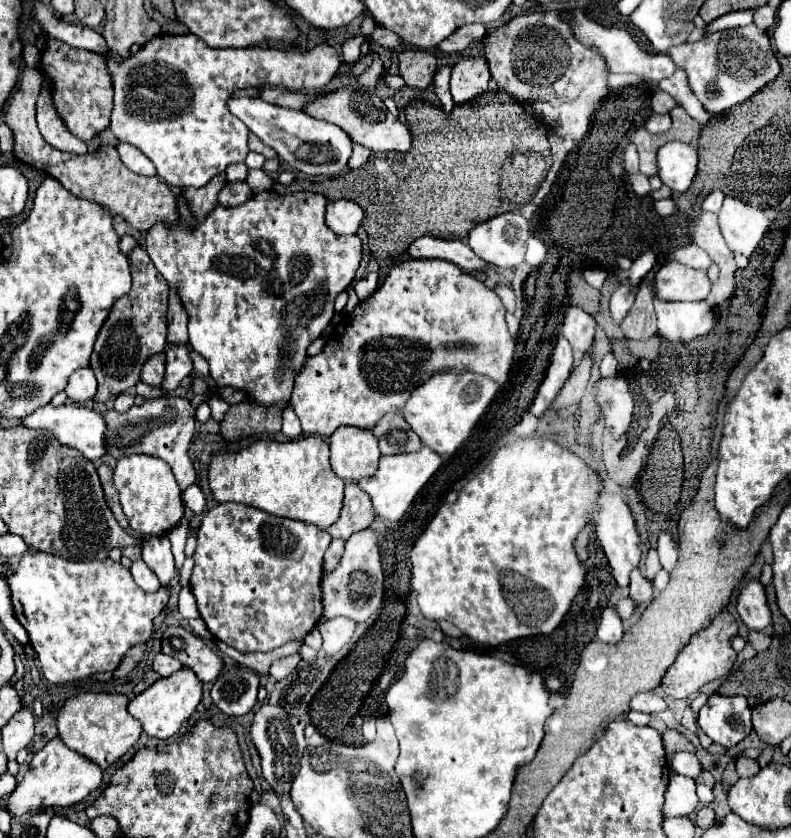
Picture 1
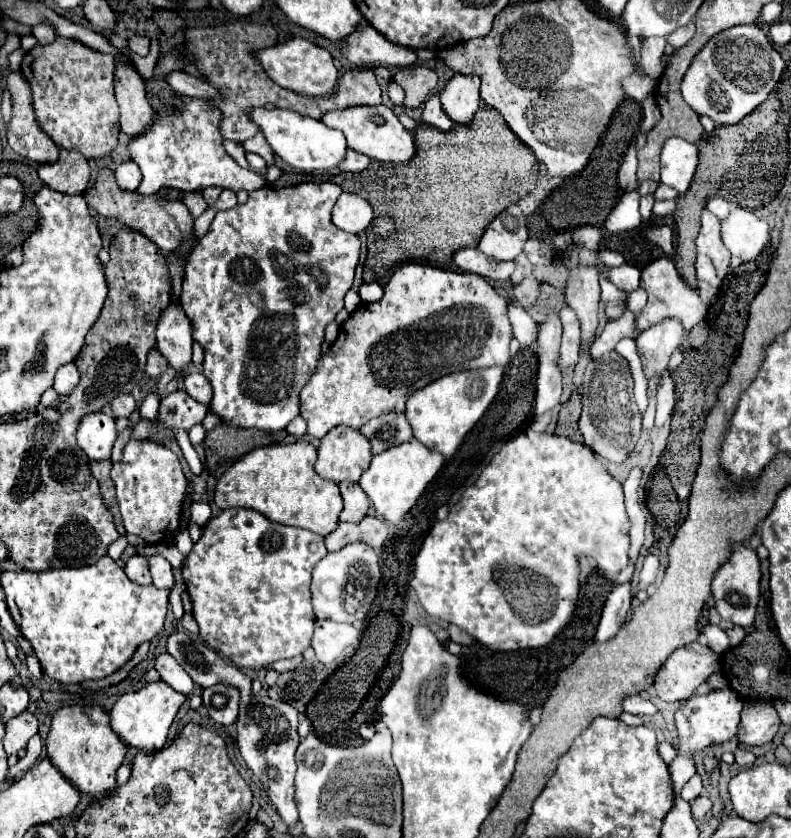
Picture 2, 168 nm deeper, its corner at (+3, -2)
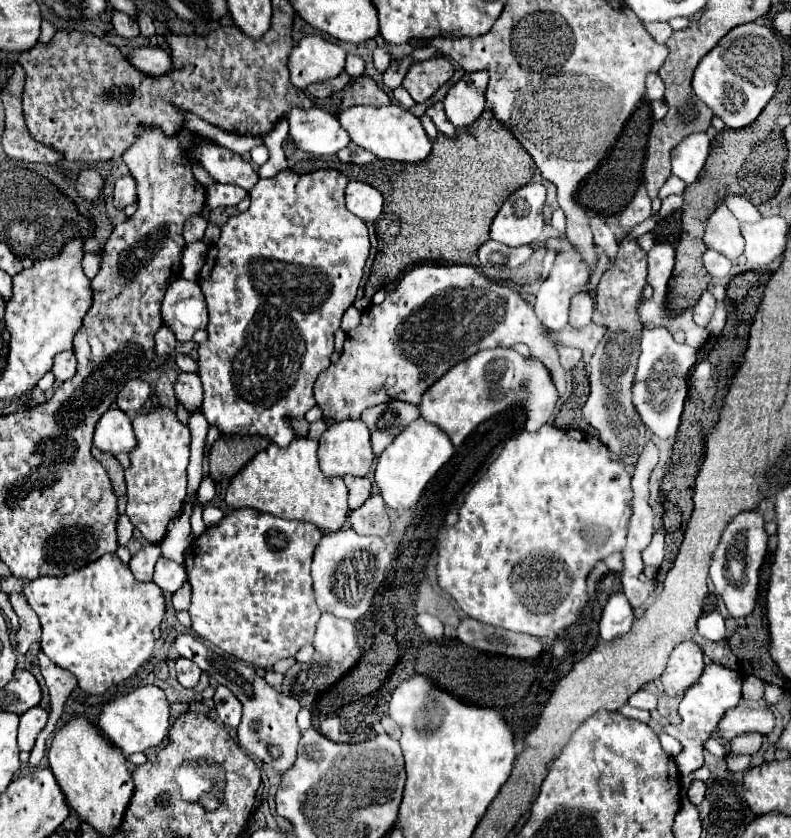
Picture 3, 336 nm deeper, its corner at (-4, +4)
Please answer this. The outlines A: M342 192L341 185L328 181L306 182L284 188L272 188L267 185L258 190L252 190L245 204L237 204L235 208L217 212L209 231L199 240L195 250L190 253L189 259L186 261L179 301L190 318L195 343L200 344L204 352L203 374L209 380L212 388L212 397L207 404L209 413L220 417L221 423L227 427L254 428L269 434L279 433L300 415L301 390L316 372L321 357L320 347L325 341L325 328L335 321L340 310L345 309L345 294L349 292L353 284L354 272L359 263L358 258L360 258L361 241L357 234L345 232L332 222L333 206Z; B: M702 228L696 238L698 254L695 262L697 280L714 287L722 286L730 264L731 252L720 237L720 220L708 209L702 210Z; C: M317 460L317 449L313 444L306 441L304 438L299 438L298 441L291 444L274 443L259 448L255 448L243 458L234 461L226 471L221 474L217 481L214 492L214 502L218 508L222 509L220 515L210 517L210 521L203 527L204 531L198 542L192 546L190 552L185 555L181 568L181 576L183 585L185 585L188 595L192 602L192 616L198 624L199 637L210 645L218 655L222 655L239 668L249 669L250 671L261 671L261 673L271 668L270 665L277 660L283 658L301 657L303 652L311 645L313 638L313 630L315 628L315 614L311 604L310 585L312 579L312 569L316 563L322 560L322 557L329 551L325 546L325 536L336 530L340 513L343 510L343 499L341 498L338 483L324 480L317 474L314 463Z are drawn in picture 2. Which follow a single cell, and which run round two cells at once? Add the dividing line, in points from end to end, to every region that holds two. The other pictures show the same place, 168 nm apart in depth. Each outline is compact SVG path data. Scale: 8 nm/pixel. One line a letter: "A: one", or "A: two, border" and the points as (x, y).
A: one
B: two, border (698, 253), (704, 253), (708, 257), (713, 264), (716, 275), (721, 280)
C: two, border (222, 511), (232, 506), (255, 509), (277, 523), (304, 527), (324, 537)

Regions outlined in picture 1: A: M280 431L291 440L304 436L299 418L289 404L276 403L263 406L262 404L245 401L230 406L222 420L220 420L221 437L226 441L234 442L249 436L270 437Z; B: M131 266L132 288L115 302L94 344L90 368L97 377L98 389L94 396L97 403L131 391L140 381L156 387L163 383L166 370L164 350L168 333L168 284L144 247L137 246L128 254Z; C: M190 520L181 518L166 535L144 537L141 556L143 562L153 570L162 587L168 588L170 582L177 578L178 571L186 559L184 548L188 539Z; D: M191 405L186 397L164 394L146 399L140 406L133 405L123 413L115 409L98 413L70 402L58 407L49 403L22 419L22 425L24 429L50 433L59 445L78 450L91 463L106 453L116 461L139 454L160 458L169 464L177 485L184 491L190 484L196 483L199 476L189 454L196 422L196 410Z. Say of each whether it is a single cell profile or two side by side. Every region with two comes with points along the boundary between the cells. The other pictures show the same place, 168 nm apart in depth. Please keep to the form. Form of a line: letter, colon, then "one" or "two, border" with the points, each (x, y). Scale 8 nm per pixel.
A: two, border (287, 404), (281, 414), (281, 430)
B: two, border (163, 352), (154, 353), (141, 366), (140, 380)
C: two, border (166, 534), (171, 544), (175, 567), (178, 570)
D: two, border (101, 413), (100, 416), (105, 424), (103, 445), (106, 452)

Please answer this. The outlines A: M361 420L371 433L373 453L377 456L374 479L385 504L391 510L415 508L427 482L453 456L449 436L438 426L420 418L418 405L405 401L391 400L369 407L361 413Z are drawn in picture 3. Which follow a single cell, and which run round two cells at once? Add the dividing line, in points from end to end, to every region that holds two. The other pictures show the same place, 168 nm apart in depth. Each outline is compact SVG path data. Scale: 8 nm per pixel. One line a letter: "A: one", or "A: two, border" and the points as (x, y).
A: two, border (419, 418), (412, 421), (377, 456)

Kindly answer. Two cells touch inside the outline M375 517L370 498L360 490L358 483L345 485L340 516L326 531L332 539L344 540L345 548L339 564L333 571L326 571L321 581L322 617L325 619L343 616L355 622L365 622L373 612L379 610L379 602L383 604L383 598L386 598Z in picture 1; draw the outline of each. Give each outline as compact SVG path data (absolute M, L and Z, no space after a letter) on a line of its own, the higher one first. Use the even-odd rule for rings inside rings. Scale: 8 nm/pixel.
M358 483L345 485L344 500L340 516L327 529L332 539L341 539L346 542L352 534L365 528L375 526L376 518L370 498Z
M375 526L355 532L349 540L346 540L341 561L333 571L326 571L321 581L322 617L332 619L343 616L355 622L365 622L373 612L379 610L379 602L383 604L386 590L378 542Z

